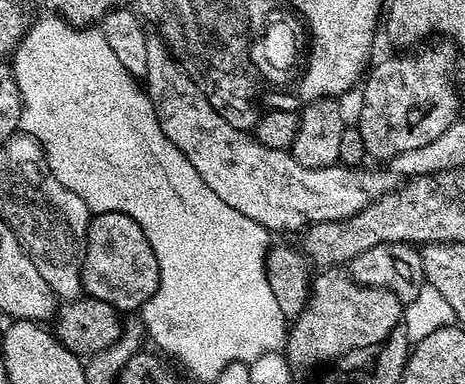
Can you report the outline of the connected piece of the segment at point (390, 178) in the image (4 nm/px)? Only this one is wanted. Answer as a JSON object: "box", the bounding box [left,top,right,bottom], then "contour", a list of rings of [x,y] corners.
{"box":[143,35,399,234],"contour":[[[157,35],[147,36],[147,71],[143,78],[143,88],[145,92],[149,94],[151,103],[155,107],[155,115],[159,119],[159,123],[163,127],[167,139],[171,139],[171,143],[175,143],[175,147],[179,147],[179,151],[183,151],[183,155],[187,155],[187,159],[191,165],[195,167],[195,171],[199,171],[203,183],[207,183],[207,187],[211,187],[211,191],[215,191],[215,195],[219,195],[219,199],[223,199],[223,203],[227,203],[227,207],[235,207],[235,211],[239,211],[239,215],[247,215],[247,219],[255,219],[255,223],[259,223],[262,227],[272,231],[274,234],[289,233],[292,229],[301,231],[310,223],[319,221],[345,221],[349,217],[359,215],[368,205],[375,203],[379,199],[383,199],[383,195],[394,192],[394,190],[398,188],[399,177],[396,173],[390,173],[388,168],[377,167],[381,169],[365,169],[366,167],[350,167],[342,163],[325,165],[321,169],[303,167],[303,163],[299,163],[295,160],[290,150],[267,147],[263,143],[259,143],[252,132],[244,133],[243,130],[236,129],[236,127],[216,109],[218,106],[211,100],[208,92],[206,92],[204,88],[201,88],[198,82],[190,76],[185,66],[171,56],[165,42]]]}

